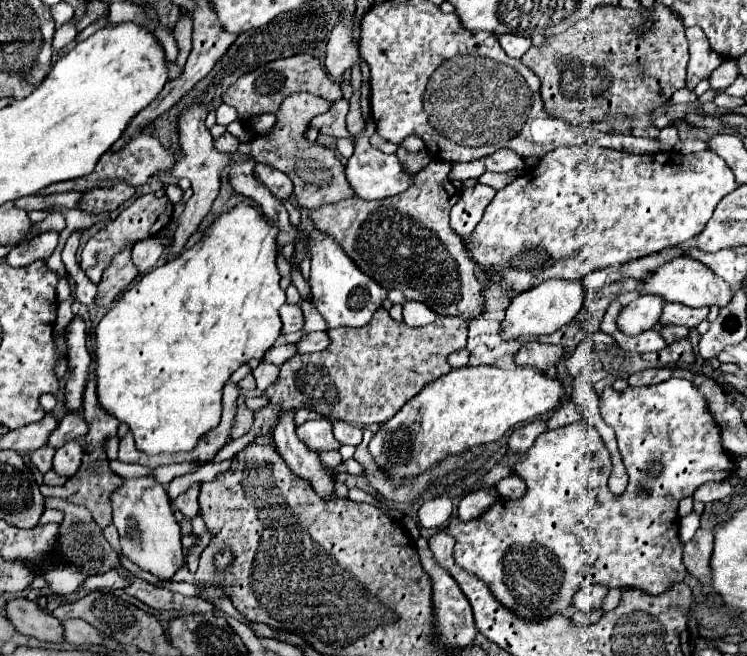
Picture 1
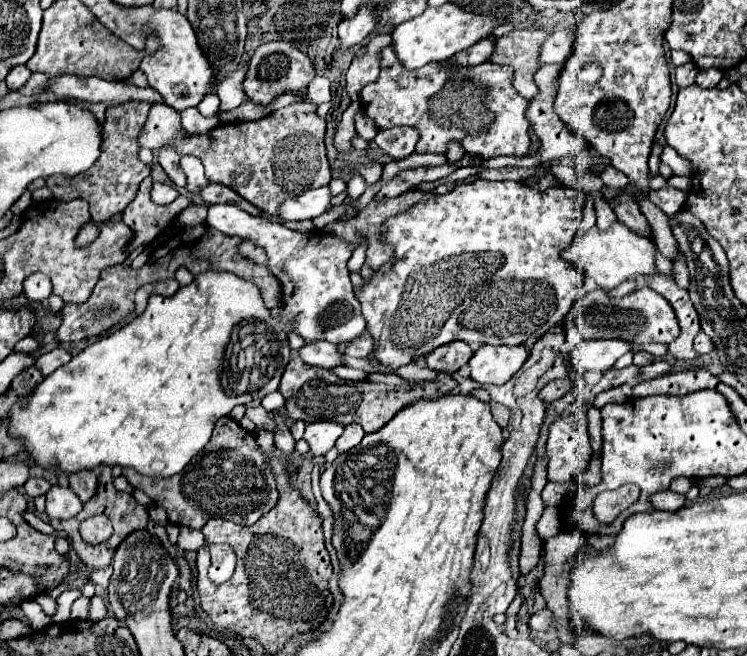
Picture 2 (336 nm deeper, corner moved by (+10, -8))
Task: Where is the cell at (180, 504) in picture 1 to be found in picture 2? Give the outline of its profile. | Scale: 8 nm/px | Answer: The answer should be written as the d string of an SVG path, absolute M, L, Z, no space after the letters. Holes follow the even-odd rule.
M180 527L180 535L178 535L178 547L184 551L198 551L204 543L204 537L200 531L190 529L190 527Z

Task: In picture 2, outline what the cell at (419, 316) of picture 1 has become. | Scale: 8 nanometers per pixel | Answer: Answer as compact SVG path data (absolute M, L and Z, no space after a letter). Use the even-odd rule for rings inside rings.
M358 337L352 341L352 345L344 351L352 357L368 357L374 351L374 341L370 337Z

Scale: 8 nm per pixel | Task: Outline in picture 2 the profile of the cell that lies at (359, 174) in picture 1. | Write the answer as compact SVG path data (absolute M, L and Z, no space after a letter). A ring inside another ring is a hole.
M320 187L320 189L310 189L302 193L300 197L286 199L280 209L280 217L284 221L302 221L302 219L312 219L328 211L332 201L330 187Z

